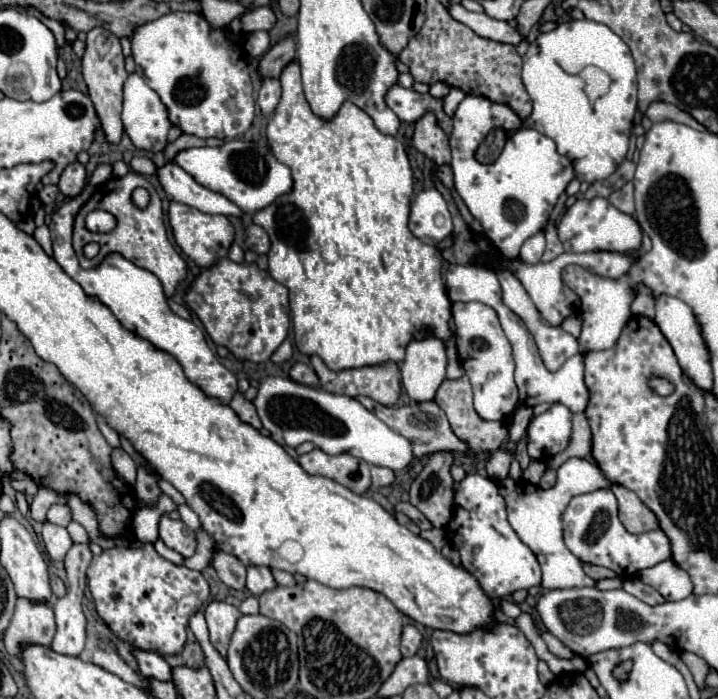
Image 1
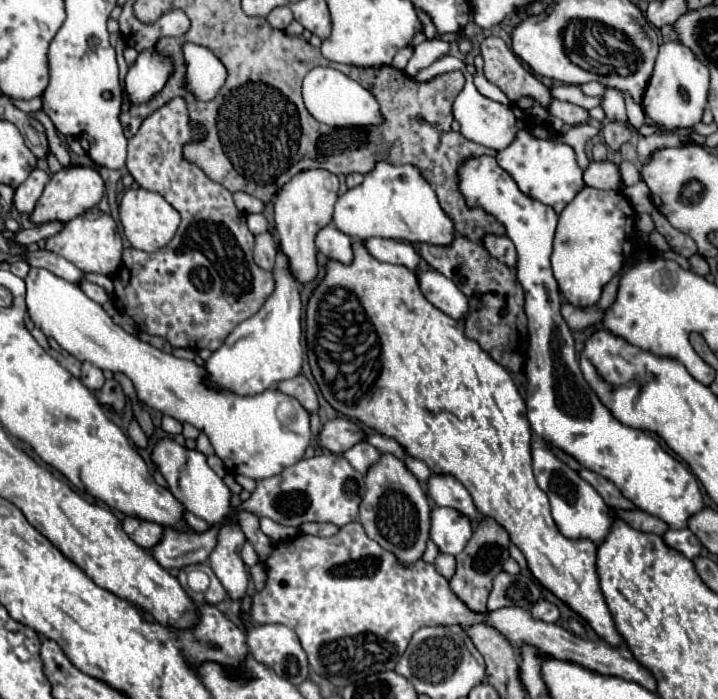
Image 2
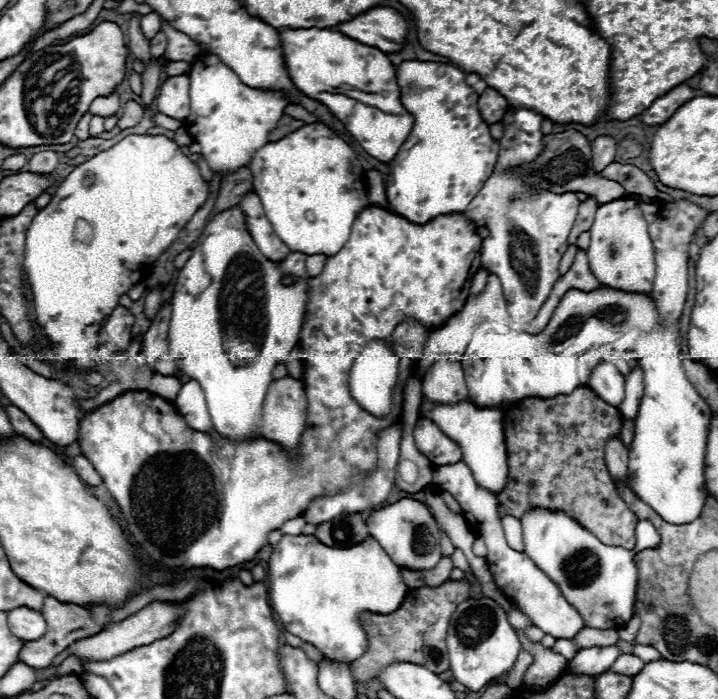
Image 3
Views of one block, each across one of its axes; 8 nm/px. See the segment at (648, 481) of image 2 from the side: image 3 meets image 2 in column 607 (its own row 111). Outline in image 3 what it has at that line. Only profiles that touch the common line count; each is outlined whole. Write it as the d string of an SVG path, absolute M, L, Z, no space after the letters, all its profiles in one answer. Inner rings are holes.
M404 60L396 66L396 82L400 88L402 106L412 114L414 126L394 158L394 182L386 186L388 202L400 216L414 224L426 224L440 214L464 212L470 198L474 198L474 194L482 188L482 182L486 182L490 176L490 170L494 168L498 156L498 142L492 140L488 124L482 122L478 114L478 94L466 84L466 74L462 70L442 62Z

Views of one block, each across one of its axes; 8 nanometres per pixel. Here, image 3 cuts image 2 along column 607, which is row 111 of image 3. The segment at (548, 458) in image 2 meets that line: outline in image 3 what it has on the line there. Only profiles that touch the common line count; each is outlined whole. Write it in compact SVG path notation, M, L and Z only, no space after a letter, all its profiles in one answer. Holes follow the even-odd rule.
M516 106L506 108L500 120L504 136L498 140L500 150L494 170L464 210L464 216L474 226L486 224L490 228L490 236L482 242L480 268L500 278L508 314L520 324L528 324L536 318L558 280L558 264L568 248L566 240L580 206L574 192L554 194L548 190L534 190L528 188L528 182L516 176L518 166L532 164L544 150L542 120L542 114L534 110Z

